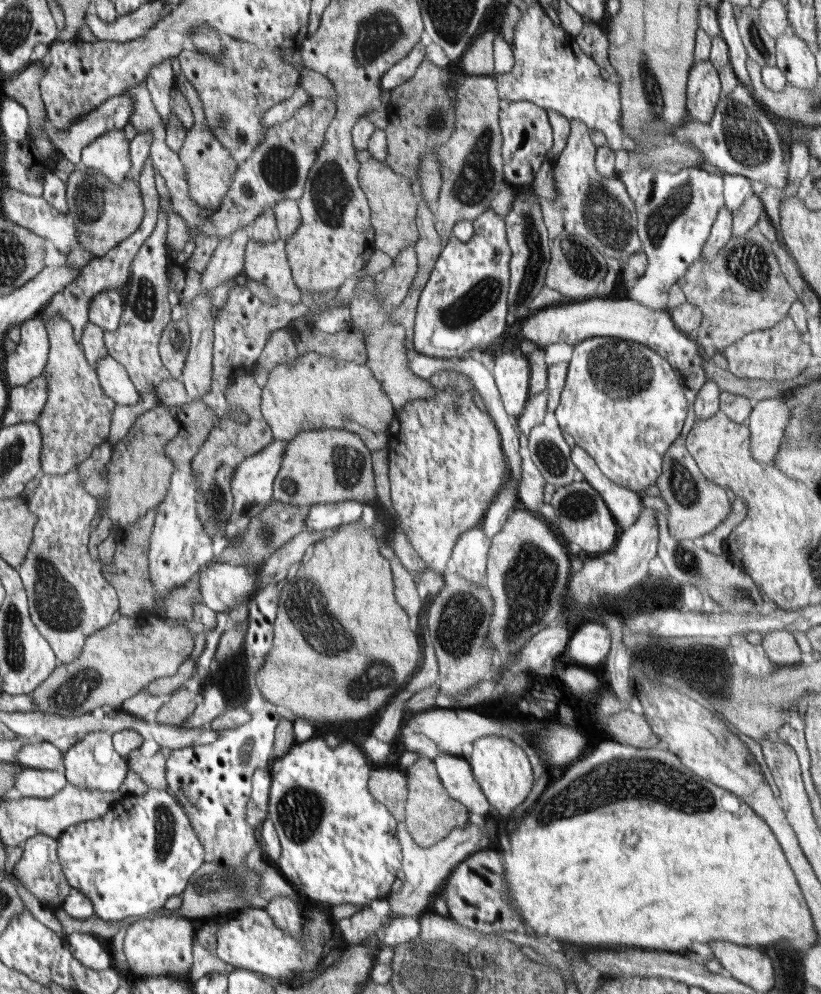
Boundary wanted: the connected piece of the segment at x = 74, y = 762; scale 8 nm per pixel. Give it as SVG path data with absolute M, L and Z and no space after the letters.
M105 731L91 732L78 739L64 754L67 782L89 791L115 791L129 771L128 758L122 758L112 743L112 735Z

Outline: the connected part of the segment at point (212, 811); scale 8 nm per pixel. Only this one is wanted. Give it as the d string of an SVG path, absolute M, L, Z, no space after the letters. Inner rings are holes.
M242 725L226 729L226 736L221 731L222 740L226 742L220 742L218 736L208 744L165 751L167 791L190 819L190 826L204 846L204 862L216 862L218 868L238 868L246 862L248 852L254 846L260 846L254 829L246 822L245 804L251 795L251 778L262 758L252 758L252 754L248 758L246 744L262 742L262 734L252 732L250 736L250 730L240 734L238 728L242 728ZM232 742L238 742L238 750L232 750Z

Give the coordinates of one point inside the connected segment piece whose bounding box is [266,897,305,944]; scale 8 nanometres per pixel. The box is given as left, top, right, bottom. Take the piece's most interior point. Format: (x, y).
(285, 915)

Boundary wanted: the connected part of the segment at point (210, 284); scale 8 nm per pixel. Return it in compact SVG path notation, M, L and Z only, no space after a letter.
M242 226L230 236L220 240L218 246L214 249L207 267L204 268L201 276L201 288L212 290L217 286L227 282L227 280L235 280L235 277L243 272L245 261L245 248L250 240L250 226Z

